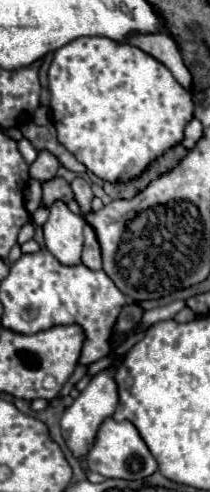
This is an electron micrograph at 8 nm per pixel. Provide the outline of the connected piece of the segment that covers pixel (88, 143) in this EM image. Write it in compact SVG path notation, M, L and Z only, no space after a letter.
M100 36L76 38L56 50L48 70L48 88L52 94L52 120L60 142L82 164L86 164L88 170L108 182L124 182L140 176L154 158L182 140L184 126L194 114L192 94L178 84L162 62L128 42L116 42Z

